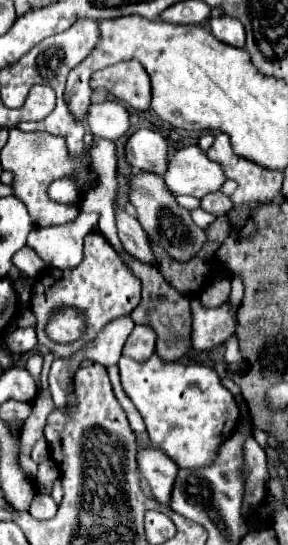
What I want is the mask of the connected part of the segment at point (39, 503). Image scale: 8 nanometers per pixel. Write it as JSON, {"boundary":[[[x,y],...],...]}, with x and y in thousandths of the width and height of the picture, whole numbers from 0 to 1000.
{"boundary":[[[125,906],[111,925],[104,925],[104,943],[132,954],[188,950],[194,936],[201,936],[201,925],[181,917],[174,906]]]}

